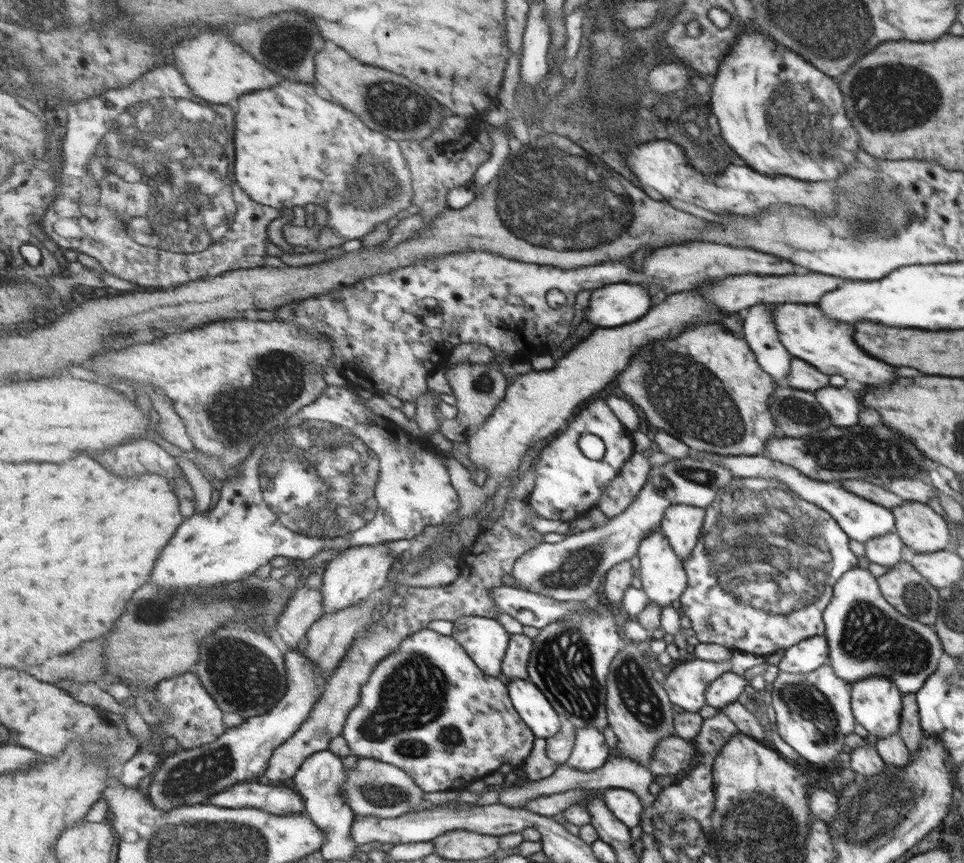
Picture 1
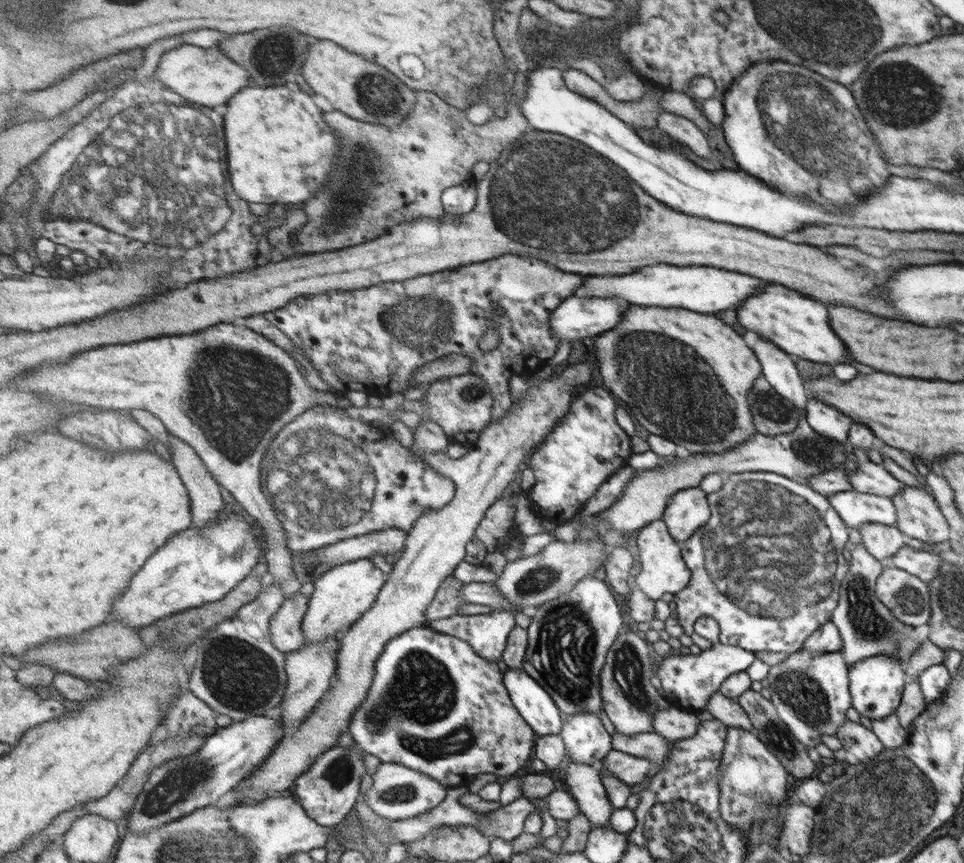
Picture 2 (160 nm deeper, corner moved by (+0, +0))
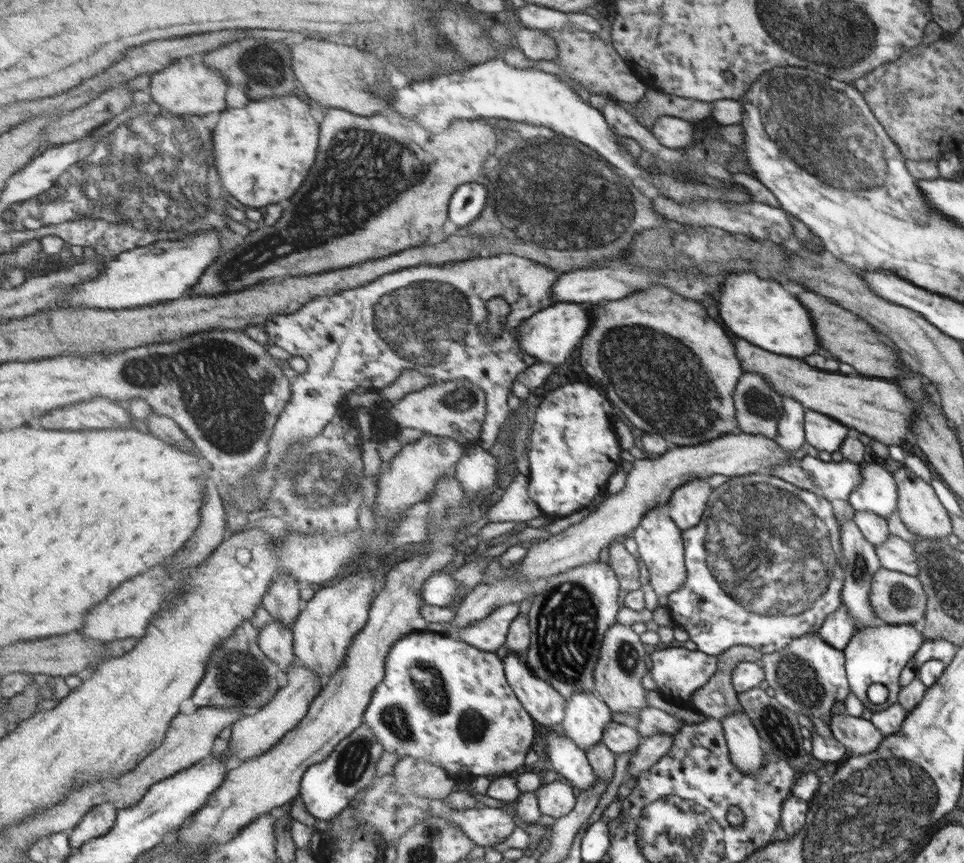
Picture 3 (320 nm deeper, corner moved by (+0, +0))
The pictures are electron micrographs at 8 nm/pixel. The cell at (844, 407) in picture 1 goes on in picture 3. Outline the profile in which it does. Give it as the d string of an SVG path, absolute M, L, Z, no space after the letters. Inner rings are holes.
M807 409L804 412L803 431L805 447L811 452L825 450L836 455L848 428L826 414Z

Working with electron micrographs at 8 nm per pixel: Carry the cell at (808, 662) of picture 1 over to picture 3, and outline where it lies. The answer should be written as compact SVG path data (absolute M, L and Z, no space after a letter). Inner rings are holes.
M841 604L835 612L826 616L816 634L824 643L842 651L854 634L853 623L854 618L848 613L848 608Z

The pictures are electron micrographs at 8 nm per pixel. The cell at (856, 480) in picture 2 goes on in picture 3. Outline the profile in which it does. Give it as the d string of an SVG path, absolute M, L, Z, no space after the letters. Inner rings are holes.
M810 452L805 455L799 454L798 465L815 485L815 494L829 503L835 499L845 501L853 490L859 488L861 482L862 463L837 459L824 462Z

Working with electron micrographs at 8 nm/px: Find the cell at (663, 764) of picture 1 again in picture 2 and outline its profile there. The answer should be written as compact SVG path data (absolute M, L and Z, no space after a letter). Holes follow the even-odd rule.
M614 730L610 735L610 743L612 749L634 757L646 758L655 769L661 766L664 761L669 752L671 741L652 732L629 736Z

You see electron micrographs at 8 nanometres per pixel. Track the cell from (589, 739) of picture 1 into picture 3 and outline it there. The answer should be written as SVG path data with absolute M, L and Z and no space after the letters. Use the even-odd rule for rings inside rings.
M595 691L576 692L566 701L566 716L560 730L585 752L600 742L611 713Z

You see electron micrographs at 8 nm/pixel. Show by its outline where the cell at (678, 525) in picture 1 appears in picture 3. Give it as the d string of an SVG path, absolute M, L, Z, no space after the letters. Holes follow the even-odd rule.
M705 479L683 483L665 504L671 520L683 530L697 526L705 514L712 491Z

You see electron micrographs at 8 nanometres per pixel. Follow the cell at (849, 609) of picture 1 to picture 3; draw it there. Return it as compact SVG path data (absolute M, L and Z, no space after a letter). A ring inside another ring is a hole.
M835 514L835 519L838 538L834 542L841 550L840 558L843 560L844 569L841 599L842 604L848 608L848 613L854 618L853 632L883 626L882 620L878 620L878 617L874 615L869 601L870 584L875 572L881 567L877 551L874 545L861 534L858 525L852 519L848 519L843 514Z

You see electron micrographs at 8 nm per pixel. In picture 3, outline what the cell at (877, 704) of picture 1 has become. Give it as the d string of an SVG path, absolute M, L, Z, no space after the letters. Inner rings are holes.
M911 624L886 625L865 628L854 632L849 639L849 642L842 650L844 654L844 671L846 672L846 679L850 691L861 701L861 704L870 710L870 712L877 712L885 710L890 707L897 696L899 684L899 672L901 668L907 664L907 660L911 658L911 654L918 652L917 648L922 646L922 634L915 630L915 626ZM871 684L883 684L887 689L887 697L881 704L873 704L867 699L865 690Z

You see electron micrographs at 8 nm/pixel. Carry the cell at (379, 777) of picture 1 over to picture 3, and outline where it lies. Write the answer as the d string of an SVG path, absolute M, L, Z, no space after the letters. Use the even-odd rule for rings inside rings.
M414 756L402 757L395 765L393 774L398 780L396 782L397 789L394 789L394 792L401 796L400 800L406 799L407 794L411 794L411 792L425 798L443 799L454 791L458 781L454 777L451 777L442 766L433 764L425 759L415 758Z

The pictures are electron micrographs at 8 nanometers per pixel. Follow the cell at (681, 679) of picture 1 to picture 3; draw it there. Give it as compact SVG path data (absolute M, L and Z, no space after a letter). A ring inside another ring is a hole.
M666 647L661 650L652 651L651 661L651 678L655 683L657 690L662 692L662 697L667 703L675 706L687 706L691 693L714 675L717 670L718 656L709 656L699 652L687 650L683 647Z

